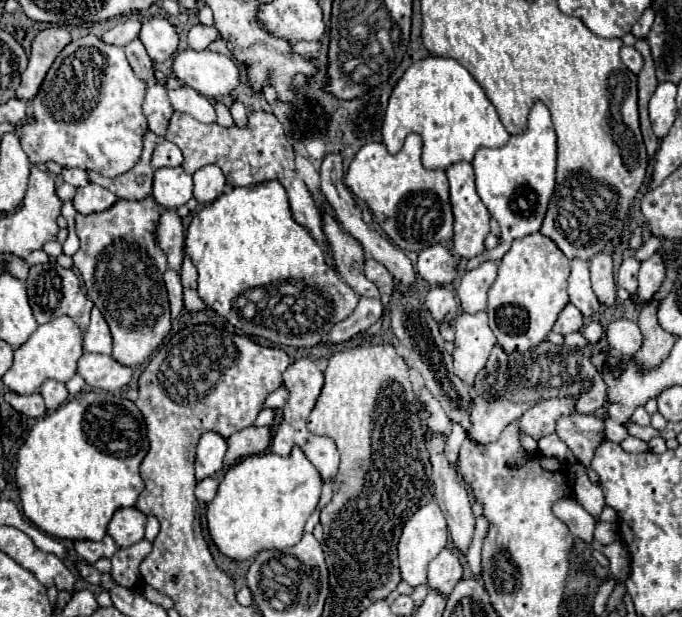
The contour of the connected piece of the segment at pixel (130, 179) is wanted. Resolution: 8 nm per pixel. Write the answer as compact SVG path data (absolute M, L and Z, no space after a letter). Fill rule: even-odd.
M154 132L144 134L142 156L130 172L120 174L116 178L104 178L98 172L88 172L88 178L92 182L108 188L110 192L114 192L118 198L142 200L142 198L150 196L152 194L152 176L154 176L154 170L150 166L150 158L152 158L152 150L154 150L156 142L158 142L158 136Z

